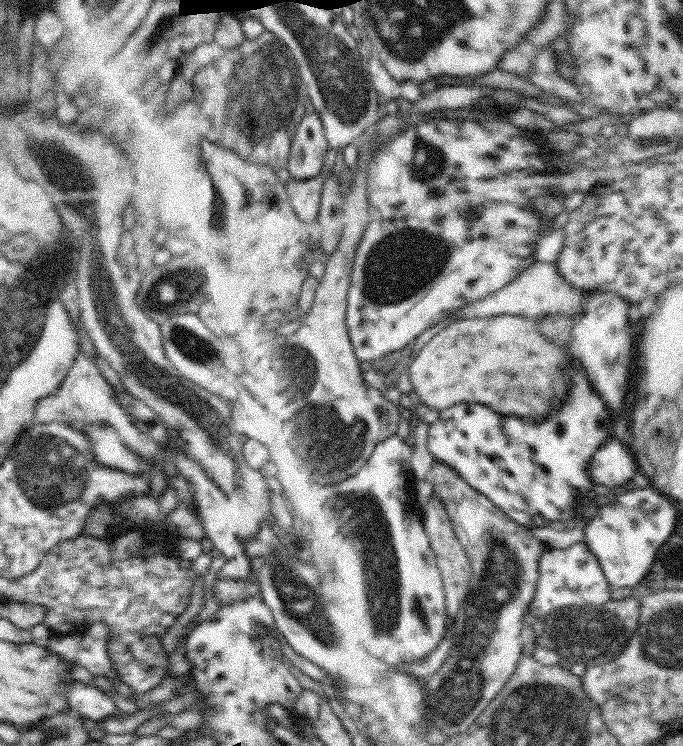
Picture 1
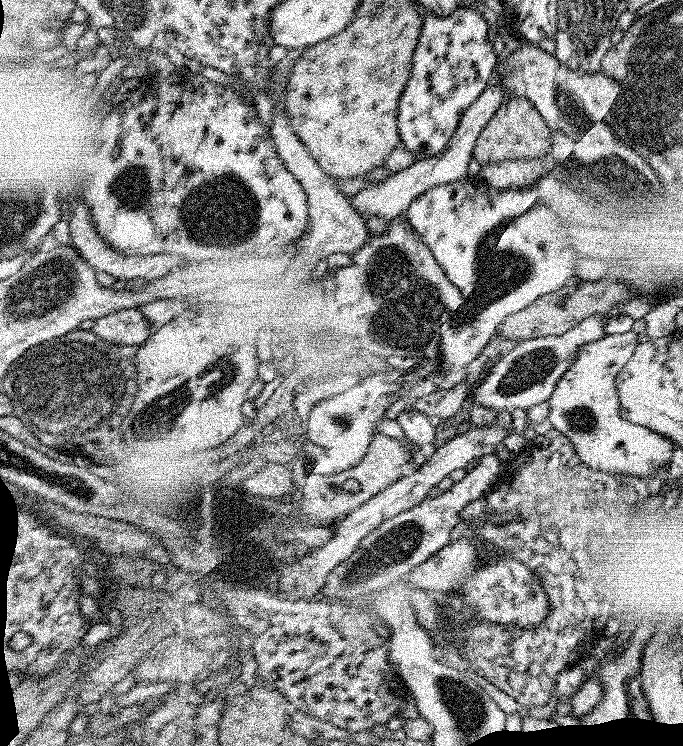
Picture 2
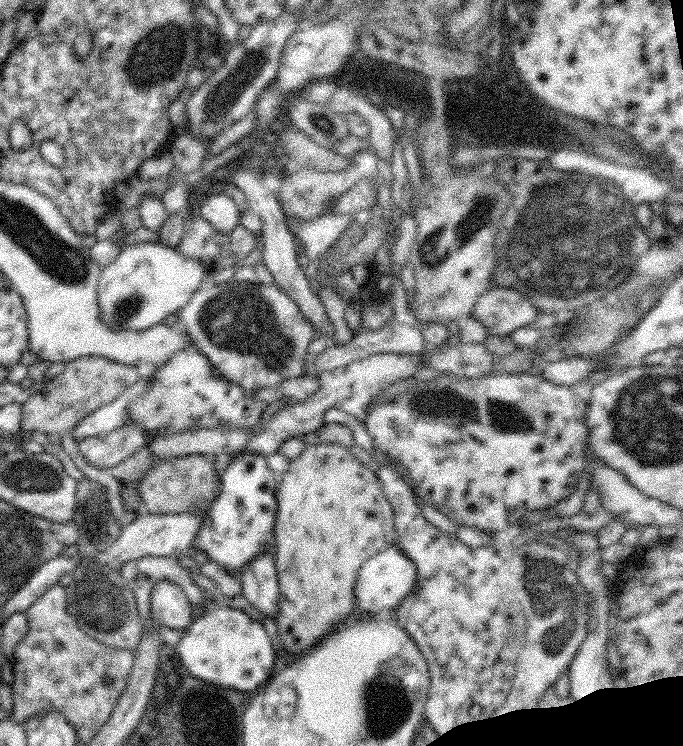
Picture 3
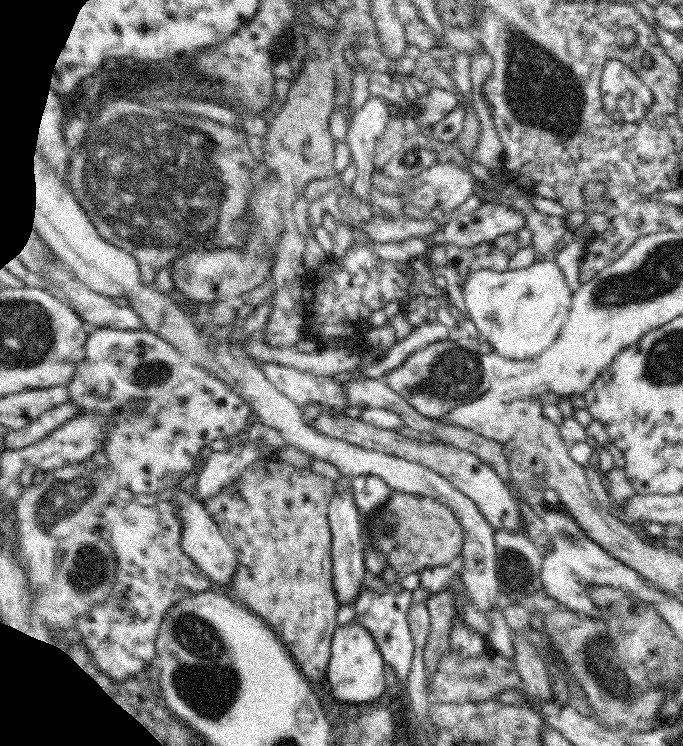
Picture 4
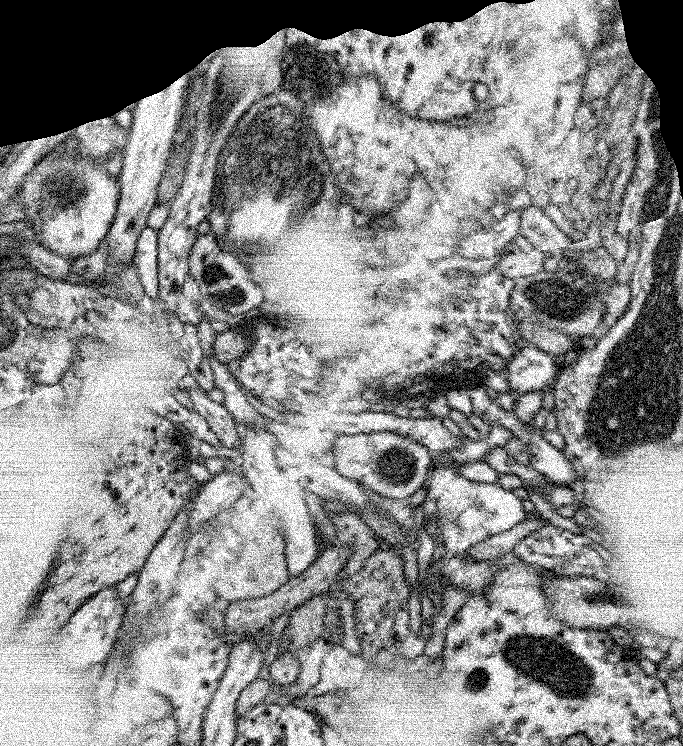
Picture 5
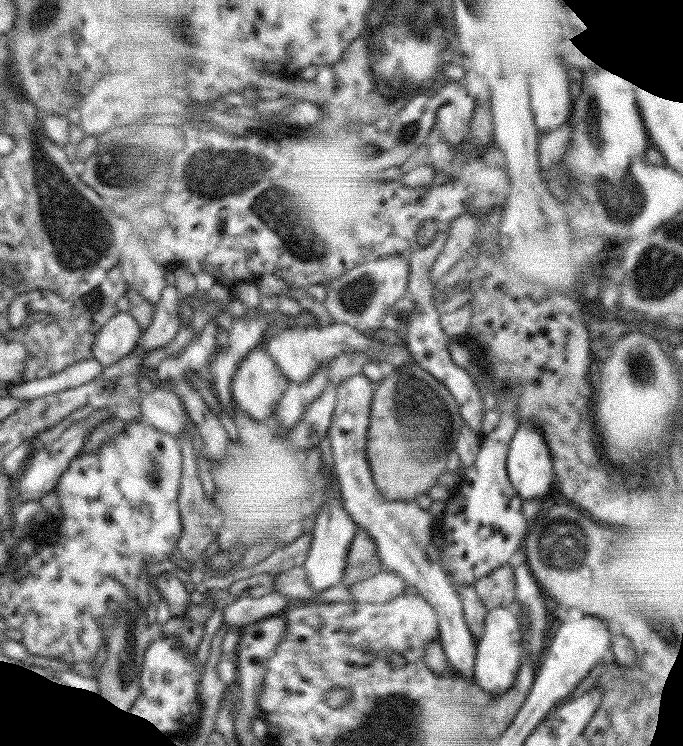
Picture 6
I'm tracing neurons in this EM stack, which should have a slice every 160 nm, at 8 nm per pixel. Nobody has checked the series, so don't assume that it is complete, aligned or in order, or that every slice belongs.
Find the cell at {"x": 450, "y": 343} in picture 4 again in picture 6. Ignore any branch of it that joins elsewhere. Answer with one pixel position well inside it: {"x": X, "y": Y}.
{"x": 253, "y": 390}

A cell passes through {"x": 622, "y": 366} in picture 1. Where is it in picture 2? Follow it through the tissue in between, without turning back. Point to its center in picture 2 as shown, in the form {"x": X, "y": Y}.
{"x": 302, "y": 21}

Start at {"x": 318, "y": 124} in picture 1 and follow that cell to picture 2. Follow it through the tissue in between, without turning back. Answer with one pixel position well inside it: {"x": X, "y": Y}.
{"x": 126, "y": 328}

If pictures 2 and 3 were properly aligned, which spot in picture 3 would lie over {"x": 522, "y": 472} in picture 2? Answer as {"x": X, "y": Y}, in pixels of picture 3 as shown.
{"x": 104, "y": 194}

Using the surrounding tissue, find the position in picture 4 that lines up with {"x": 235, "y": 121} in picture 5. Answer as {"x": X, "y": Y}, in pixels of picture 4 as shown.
{"x": 90, "y": 191}

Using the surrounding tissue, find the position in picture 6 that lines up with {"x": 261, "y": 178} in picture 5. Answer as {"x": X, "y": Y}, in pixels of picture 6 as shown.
{"x": 419, "y": 24}

